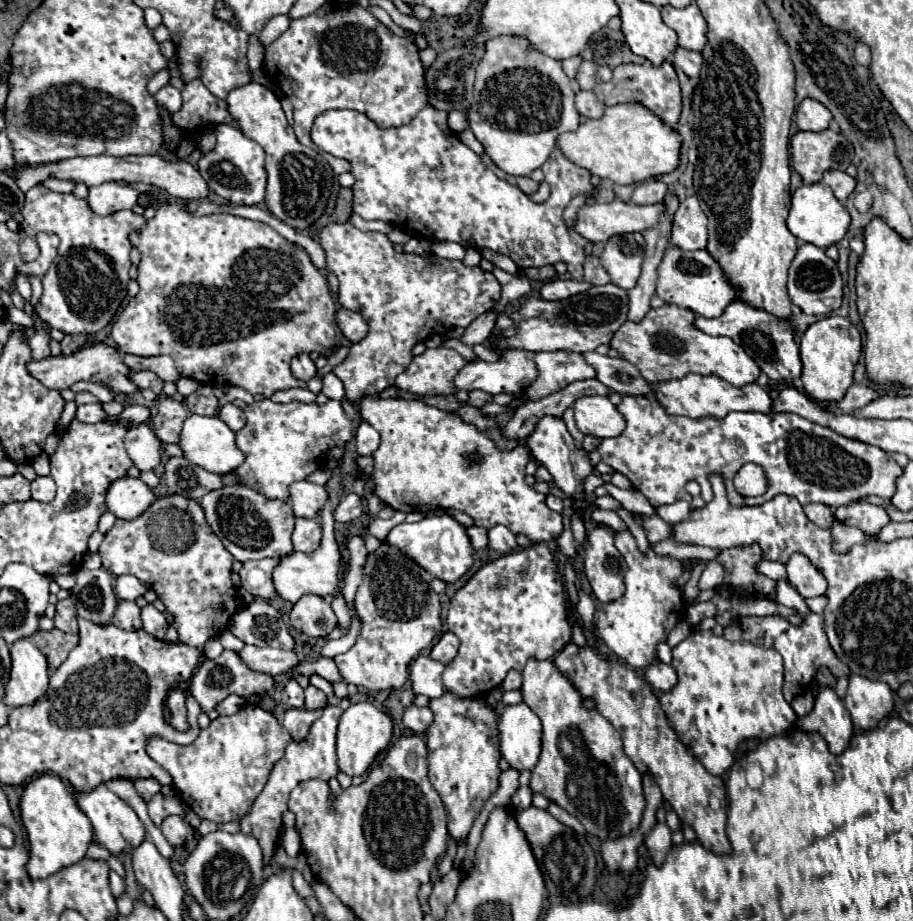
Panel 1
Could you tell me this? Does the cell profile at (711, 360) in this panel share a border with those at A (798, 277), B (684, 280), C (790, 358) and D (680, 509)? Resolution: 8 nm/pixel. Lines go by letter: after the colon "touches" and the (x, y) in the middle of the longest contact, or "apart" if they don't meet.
A: apart
B: touches (682, 307)
C: touches (728, 338)
D: apart

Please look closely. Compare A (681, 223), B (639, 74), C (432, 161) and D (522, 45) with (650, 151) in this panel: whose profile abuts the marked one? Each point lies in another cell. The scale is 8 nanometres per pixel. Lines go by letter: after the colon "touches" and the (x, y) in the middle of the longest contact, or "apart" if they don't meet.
A: apart
B: touches (645, 107)
C: touches (573, 161)
D: touches (564, 133)

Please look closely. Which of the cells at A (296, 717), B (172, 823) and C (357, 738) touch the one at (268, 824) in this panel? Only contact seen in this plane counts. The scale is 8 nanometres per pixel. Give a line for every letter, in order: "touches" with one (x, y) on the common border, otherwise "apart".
A: touches (310, 727)
B: apart
C: touches (335, 742)

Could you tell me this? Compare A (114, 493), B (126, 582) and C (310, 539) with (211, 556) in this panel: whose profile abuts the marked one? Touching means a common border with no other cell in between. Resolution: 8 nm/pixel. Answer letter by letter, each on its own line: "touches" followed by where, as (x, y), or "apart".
A: touches (139, 514)
B: touches (135, 577)
C: apart

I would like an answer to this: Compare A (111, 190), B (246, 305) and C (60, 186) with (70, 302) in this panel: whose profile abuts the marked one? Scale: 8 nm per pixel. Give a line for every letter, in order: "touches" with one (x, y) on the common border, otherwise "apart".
A: touches (104, 214)
B: touches (132, 231)
C: touches (54, 191)

